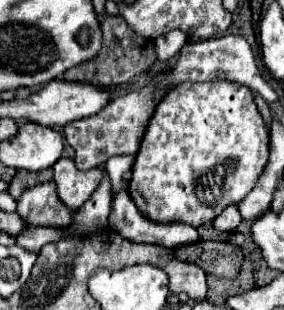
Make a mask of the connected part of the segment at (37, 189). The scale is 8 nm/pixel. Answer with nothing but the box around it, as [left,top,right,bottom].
[17,181,75,227]

